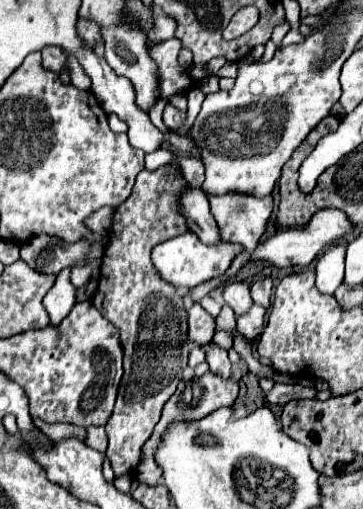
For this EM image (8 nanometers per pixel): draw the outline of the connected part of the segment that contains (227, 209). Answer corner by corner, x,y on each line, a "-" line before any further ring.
207,195
209,197
209,203
211,203
211,211
213,211
213,217
217,219
217,227
221,227
221,239
223,241
235,241
235,243
241,243
244,247
243,253
236,257
231,264
231,267
227,270
225,275
221,275
219,279
213,279
213,281
207,281
195,289
189,291
189,297
193,301
199,301
201,297
205,297
209,291
213,291
219,283
227,281
229,277
233,277
239,269
242,269
247,263
249,255
255,249
255,245
259,243
261,235
265,233
269,221
271,221
271,211
273,211
273,197
267,195
267,197
255,197
255,195

